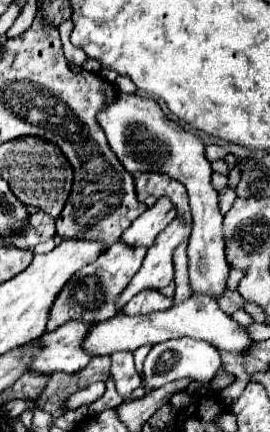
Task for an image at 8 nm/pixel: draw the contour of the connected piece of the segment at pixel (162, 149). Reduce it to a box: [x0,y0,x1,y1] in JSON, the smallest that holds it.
[98,93,230,301]

